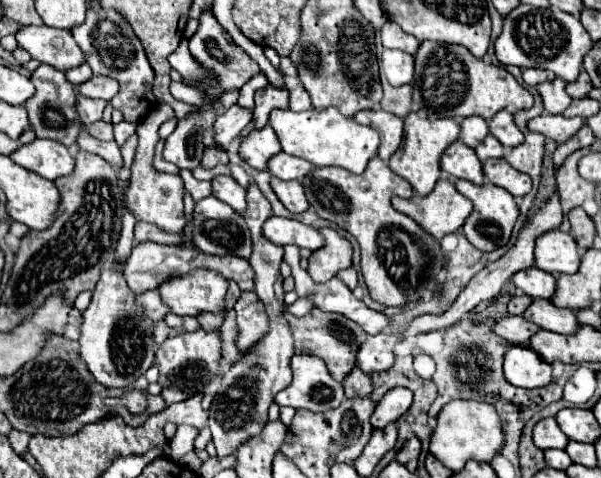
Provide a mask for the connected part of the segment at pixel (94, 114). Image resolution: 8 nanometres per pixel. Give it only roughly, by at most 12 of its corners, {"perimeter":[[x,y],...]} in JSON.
{"perimeter":[[77,96],[81,122],[100,121],[107,104]]}

